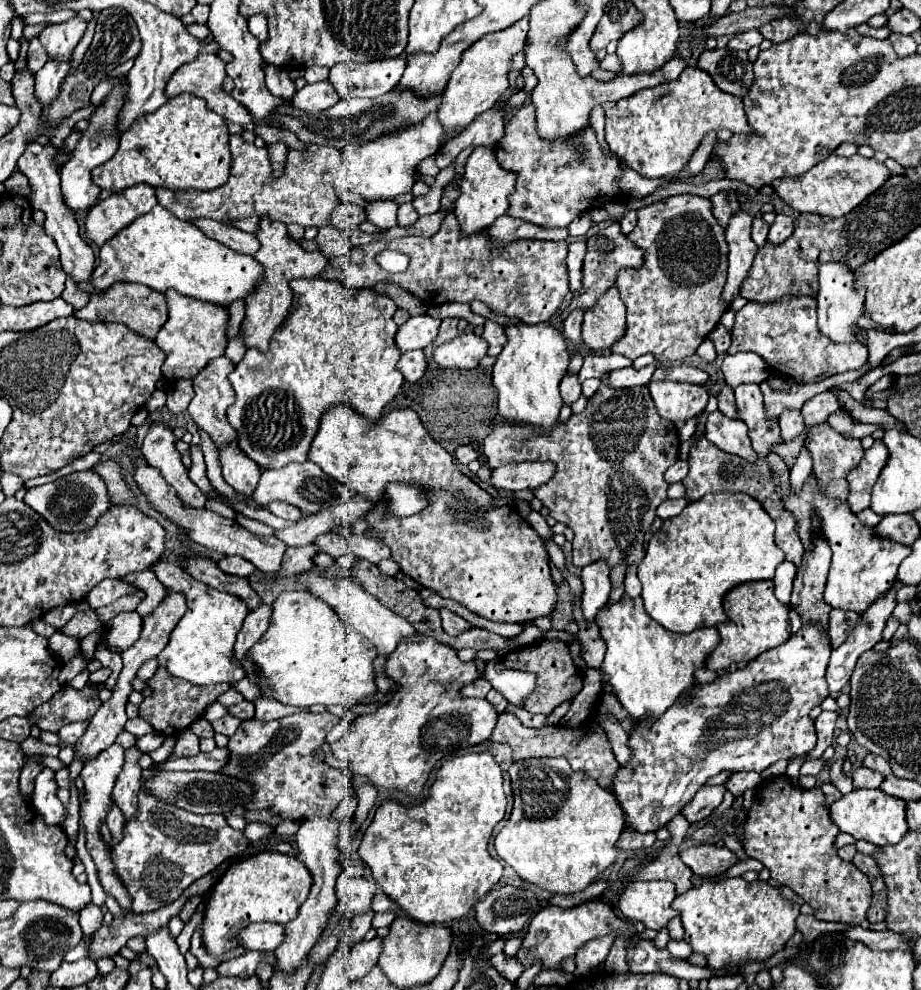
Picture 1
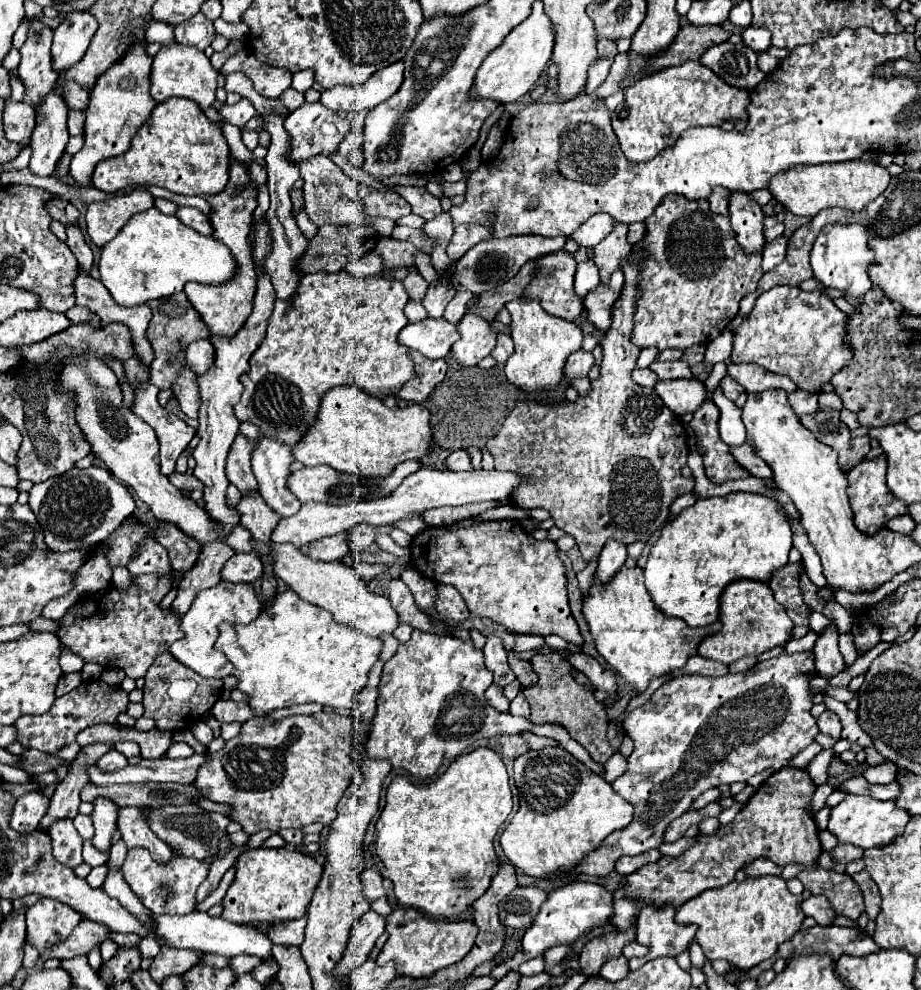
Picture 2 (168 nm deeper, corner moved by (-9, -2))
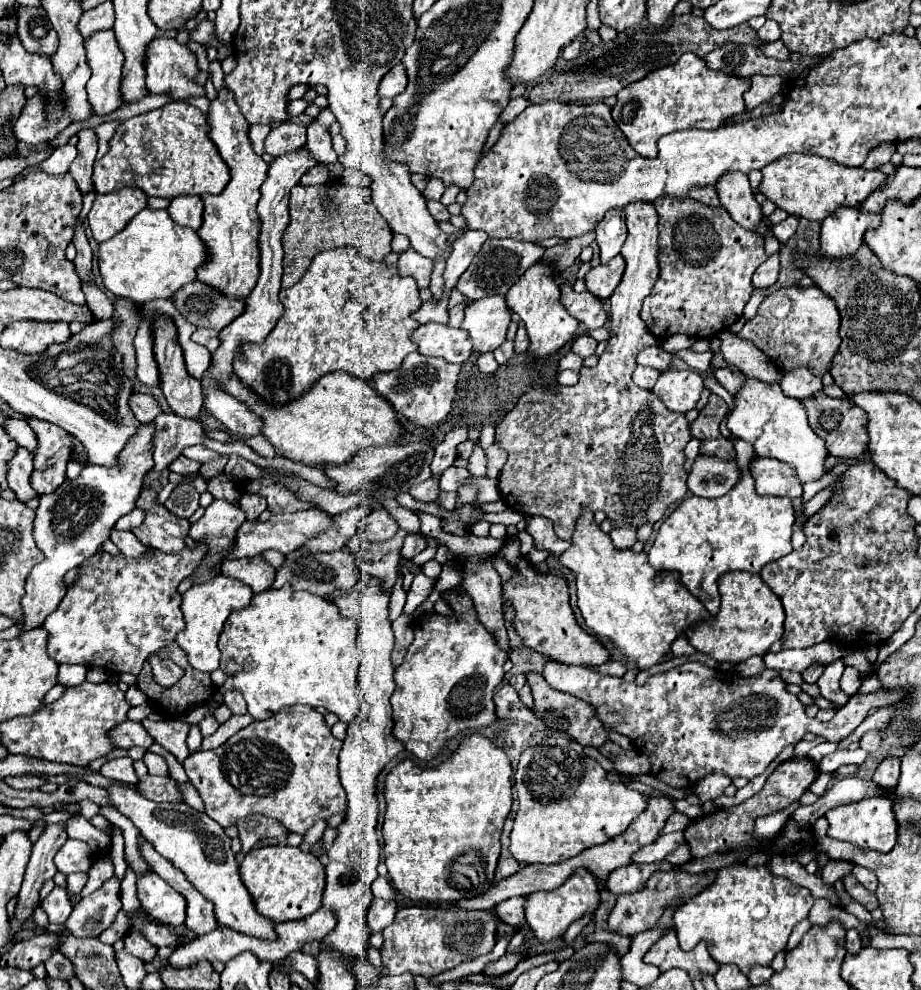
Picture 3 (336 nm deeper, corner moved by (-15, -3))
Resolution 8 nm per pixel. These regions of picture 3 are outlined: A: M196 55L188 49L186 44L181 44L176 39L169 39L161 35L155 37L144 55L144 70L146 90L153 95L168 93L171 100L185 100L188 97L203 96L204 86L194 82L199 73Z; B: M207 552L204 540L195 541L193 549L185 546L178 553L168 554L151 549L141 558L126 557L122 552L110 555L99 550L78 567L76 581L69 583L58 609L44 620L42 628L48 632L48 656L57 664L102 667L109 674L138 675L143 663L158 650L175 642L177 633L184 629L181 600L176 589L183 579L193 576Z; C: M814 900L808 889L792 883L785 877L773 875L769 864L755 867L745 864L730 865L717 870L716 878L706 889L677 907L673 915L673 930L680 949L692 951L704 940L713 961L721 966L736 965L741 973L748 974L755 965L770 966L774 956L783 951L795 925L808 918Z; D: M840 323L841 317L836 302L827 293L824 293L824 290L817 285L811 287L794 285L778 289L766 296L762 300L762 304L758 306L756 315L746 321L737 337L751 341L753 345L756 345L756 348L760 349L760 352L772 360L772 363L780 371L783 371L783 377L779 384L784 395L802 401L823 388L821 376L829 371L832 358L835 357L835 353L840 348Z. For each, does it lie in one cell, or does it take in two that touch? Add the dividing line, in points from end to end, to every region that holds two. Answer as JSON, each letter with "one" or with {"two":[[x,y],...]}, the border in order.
{"A":"one","B":"one","C":"one","D":{"two":[[783,372],[790,368],[804,365],[820,377]]}}

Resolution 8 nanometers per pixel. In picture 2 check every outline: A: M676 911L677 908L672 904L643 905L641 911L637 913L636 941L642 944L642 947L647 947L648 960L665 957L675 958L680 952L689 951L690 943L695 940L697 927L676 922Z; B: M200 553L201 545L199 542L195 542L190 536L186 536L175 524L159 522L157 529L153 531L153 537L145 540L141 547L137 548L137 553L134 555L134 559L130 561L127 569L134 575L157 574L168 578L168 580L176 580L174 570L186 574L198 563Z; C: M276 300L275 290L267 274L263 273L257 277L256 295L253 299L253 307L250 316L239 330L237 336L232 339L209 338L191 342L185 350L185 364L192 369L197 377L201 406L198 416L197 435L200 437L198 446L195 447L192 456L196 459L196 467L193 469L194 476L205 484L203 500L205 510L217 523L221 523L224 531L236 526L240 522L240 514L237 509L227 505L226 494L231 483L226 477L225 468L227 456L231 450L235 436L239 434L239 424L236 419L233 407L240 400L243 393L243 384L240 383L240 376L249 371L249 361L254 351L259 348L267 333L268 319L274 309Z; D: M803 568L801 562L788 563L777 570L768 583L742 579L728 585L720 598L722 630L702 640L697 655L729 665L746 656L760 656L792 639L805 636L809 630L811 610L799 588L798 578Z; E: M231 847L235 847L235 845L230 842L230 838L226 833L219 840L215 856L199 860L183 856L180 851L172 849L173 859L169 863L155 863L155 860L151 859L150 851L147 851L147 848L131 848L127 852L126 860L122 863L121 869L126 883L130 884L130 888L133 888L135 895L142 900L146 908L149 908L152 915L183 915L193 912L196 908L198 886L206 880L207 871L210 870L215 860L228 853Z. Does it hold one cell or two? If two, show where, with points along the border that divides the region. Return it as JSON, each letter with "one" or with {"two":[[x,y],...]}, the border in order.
{"A":"one","B":{"two":[[154,536],[167,552],[169,564],[174,569]]},"C":{"two":[[211,338],[210,341],[214,349],[213,364],[207,372],[197,379]]},"D":{"two":[[767,583],[773,597],[790,617],[793,624],[791,633],[793,638]]},"E":"one"}

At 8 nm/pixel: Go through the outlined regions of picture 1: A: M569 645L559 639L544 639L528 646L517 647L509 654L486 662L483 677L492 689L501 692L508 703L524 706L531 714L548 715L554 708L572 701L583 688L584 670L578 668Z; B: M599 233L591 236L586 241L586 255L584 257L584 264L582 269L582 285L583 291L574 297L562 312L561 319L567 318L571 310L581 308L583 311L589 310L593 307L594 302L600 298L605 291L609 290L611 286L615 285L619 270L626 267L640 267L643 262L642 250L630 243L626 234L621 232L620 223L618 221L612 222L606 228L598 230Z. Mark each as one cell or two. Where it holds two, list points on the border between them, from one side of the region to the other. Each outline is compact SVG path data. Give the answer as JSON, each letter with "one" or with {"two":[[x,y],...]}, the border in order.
{"A":{"two":[[503,659],[506,666],[535,675],[534,686],[524,698],[524,705]]},"B":"one"}

